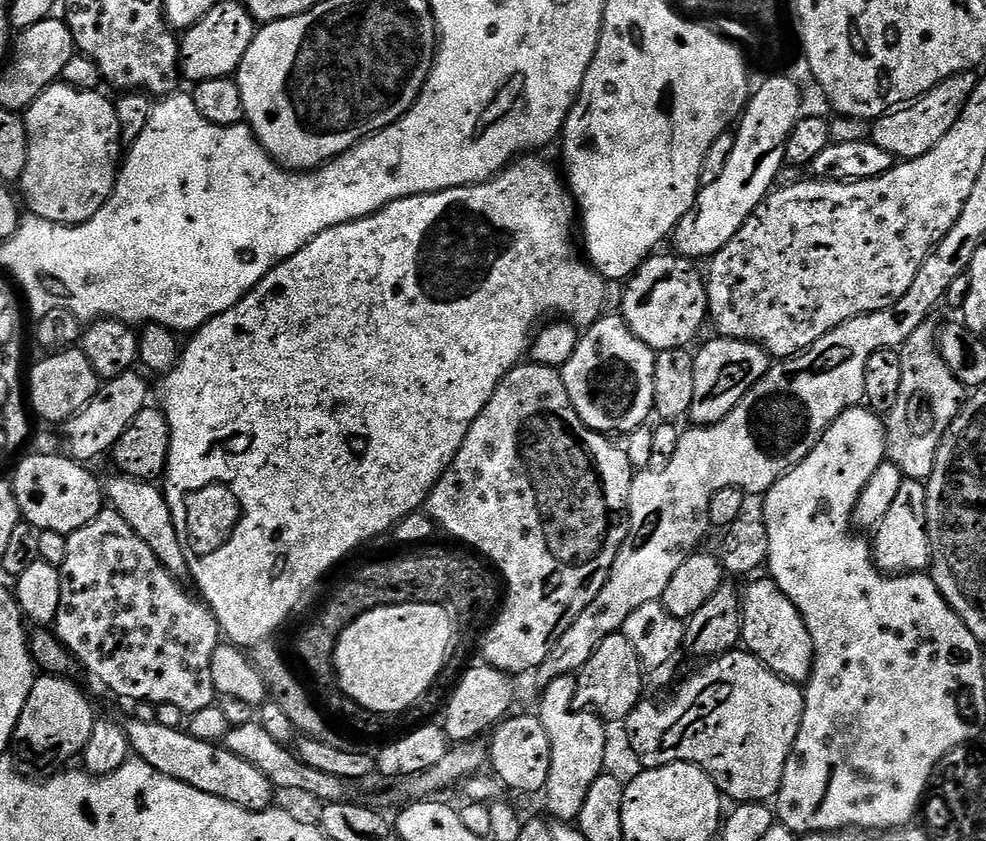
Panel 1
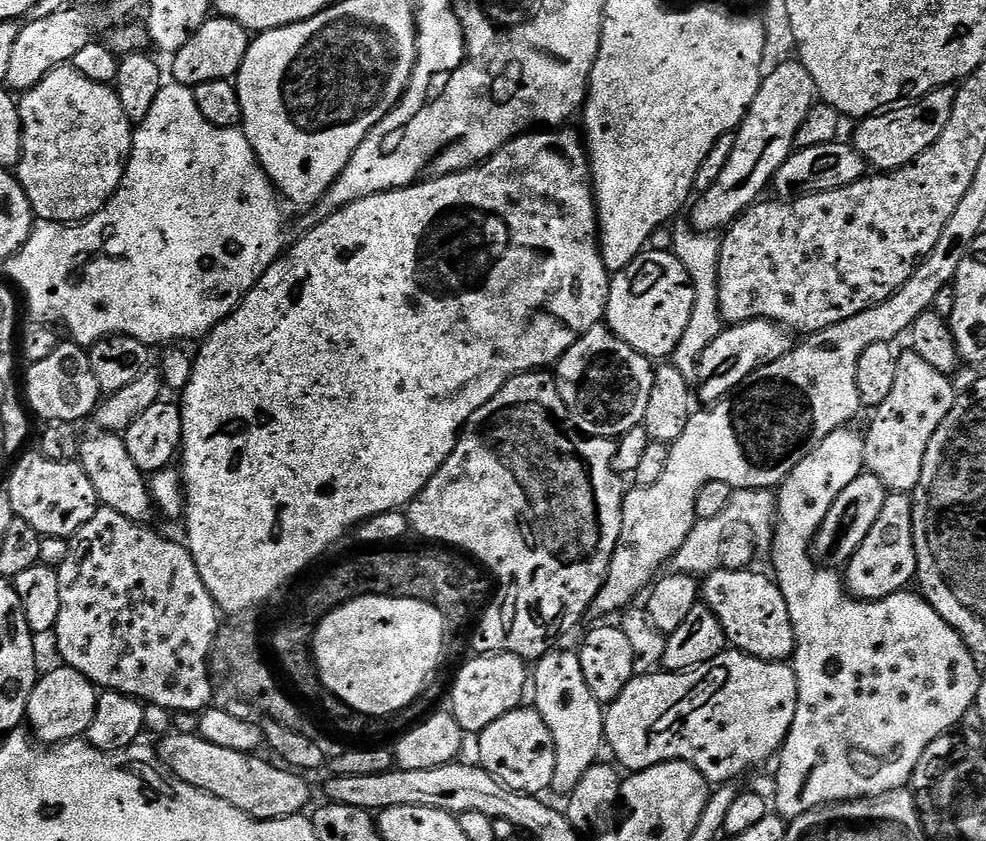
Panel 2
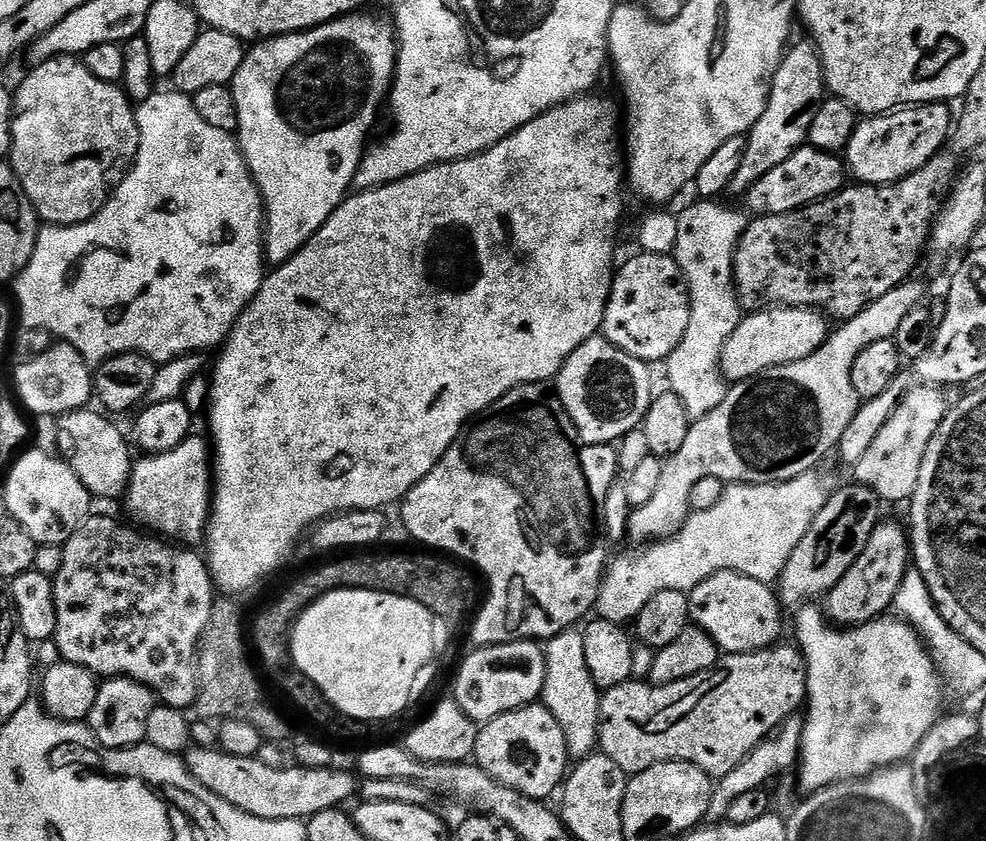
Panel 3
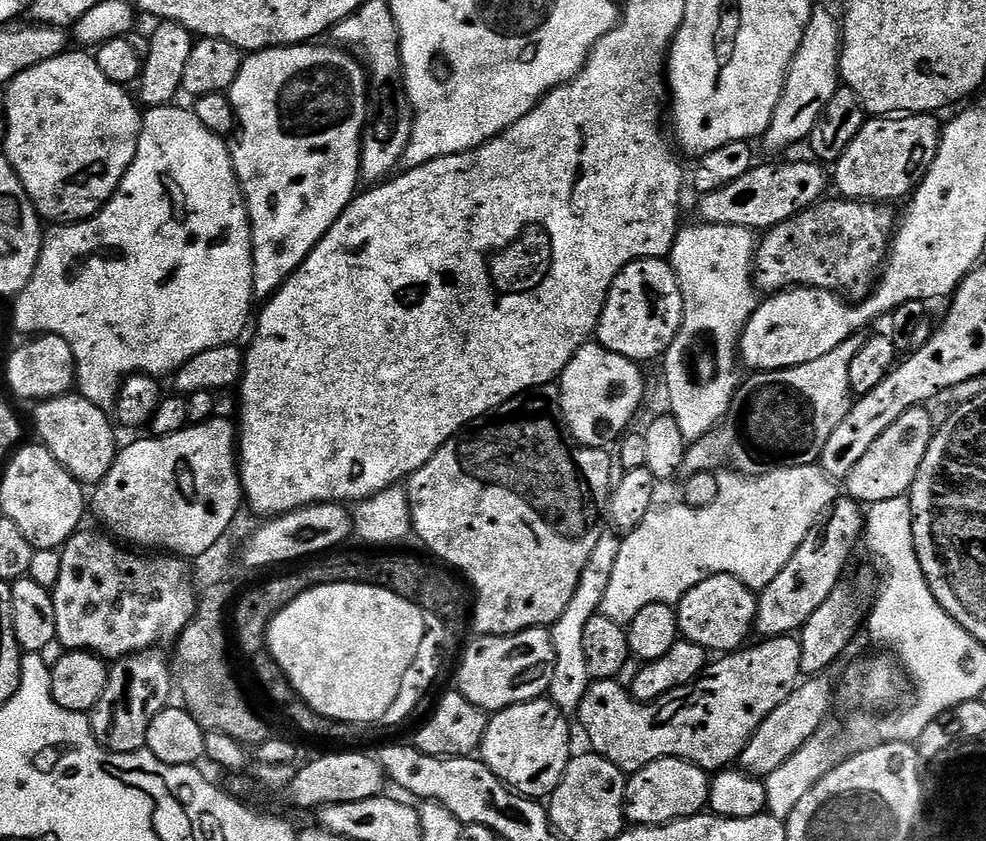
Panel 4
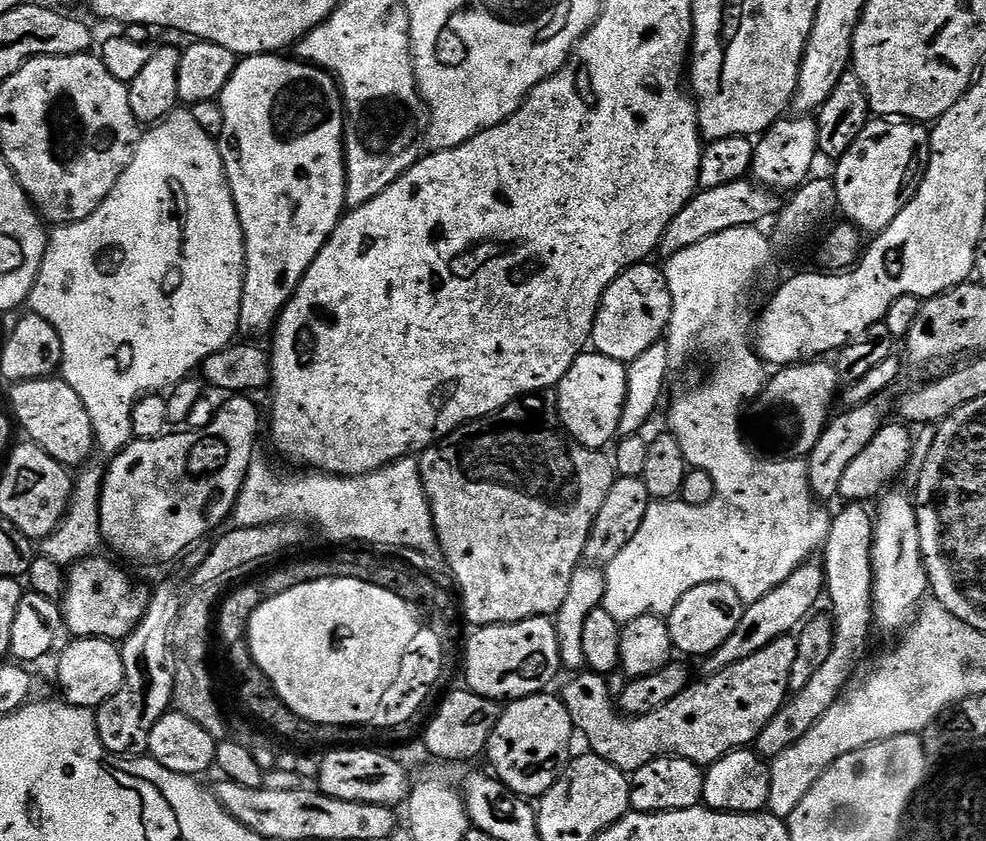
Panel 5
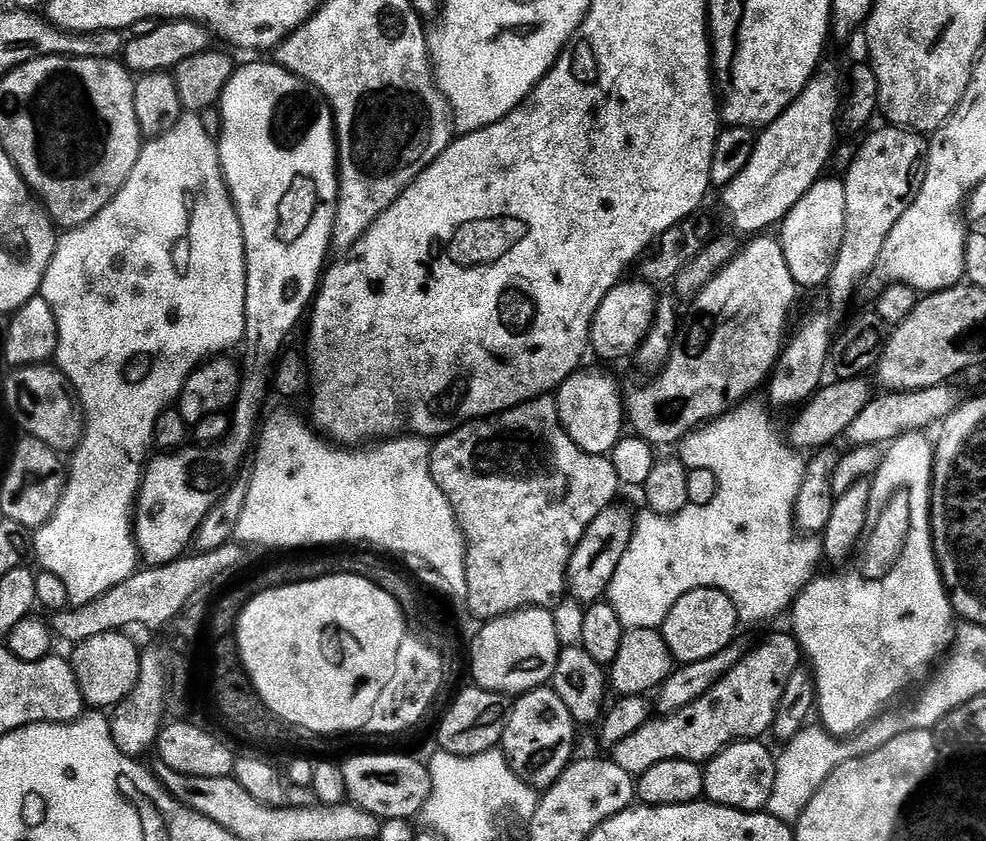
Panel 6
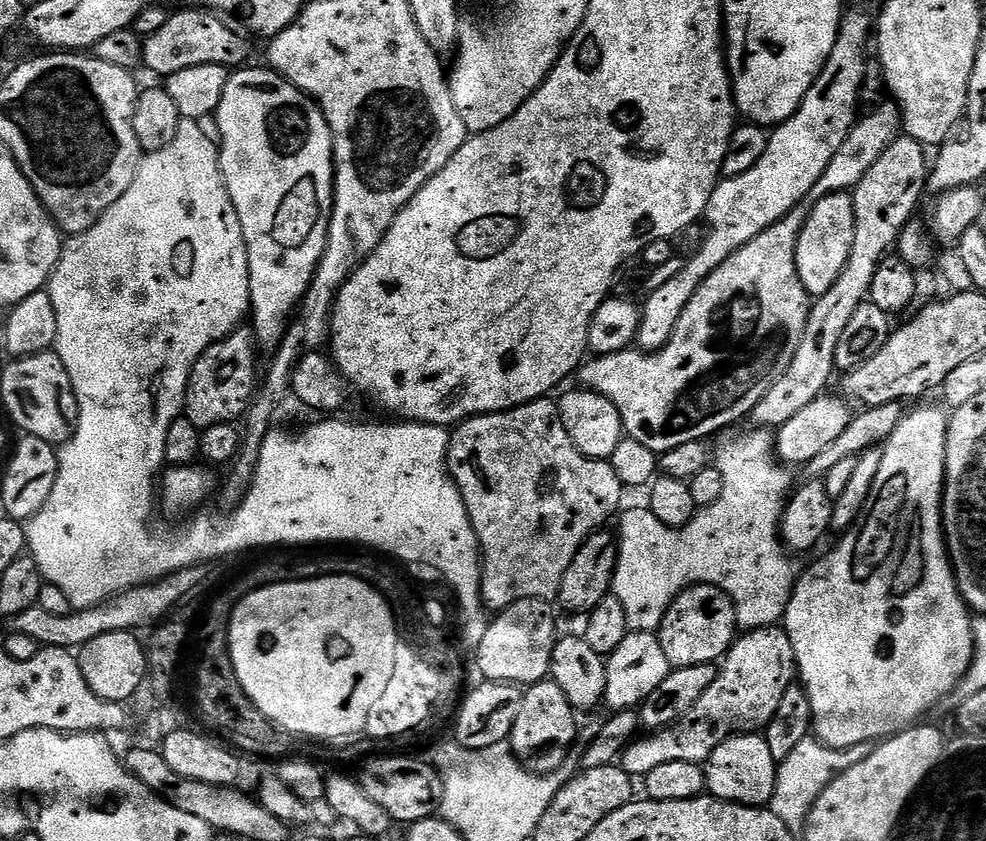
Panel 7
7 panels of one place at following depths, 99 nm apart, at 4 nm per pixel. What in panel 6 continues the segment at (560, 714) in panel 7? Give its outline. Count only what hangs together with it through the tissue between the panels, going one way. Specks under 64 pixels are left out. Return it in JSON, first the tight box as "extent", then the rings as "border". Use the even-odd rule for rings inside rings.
{"extent":[502,687,578,790],"border":[[[551,687],[535,688],[533,692],[525,692],[511,705],[504,726],[502,751],[516,777],[531,788],[547,790],[573,763],[576,731],[578,725],[570,710],[566,710],[566,702],[562,702]]]}

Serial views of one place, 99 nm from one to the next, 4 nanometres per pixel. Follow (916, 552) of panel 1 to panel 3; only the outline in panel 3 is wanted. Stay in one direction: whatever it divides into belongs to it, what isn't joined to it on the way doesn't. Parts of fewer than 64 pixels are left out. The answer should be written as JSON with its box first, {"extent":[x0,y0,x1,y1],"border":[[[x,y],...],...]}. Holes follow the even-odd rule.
{"extent":[822,520,910,625],"border":[[[887,520],[877,524],[854,566],[823,597],[822,611],[833,625],[865,624],[885,615],[895,605],[896,594],[910,570],[910,536],[903,523]]]}

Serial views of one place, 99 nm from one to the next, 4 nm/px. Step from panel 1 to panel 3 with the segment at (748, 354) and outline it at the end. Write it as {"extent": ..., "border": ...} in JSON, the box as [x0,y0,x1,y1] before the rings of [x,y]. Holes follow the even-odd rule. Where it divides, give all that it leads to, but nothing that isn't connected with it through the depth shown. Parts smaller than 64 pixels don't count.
{"extent":[720,306,830,382],"border":[[[773,306],[745,315],[734,334],[720,351],[720,372],[725,381],[739,382],[757,376],[765,368],[777,368],[802,358],[810,358],[826,342],[830,331],[829,317],[814,308]]]}

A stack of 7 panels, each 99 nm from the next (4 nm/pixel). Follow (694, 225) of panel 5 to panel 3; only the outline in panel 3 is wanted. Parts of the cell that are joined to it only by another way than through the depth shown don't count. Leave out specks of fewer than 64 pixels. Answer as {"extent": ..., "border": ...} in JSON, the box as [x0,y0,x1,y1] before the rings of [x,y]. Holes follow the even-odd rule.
{"extent":[742,146,846,217],"border":[[[811,146],[798,148],[790,154],[790,158],[786,158],[786,162],[782,162],[782,166],[774,166],[770,174],[763,176],[743,193],[742,200],[745,204],[743,207],[753,217],[797,212],[800,208],[823,200],[826,196],[836,195],[845,187],[844,176],[846,177],[846,164],[837,153],[823,152]]]}

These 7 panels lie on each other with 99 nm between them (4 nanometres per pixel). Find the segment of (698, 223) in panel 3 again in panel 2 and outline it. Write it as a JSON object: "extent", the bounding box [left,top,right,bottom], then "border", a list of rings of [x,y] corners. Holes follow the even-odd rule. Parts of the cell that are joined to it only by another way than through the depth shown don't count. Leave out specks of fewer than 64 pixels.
{"extent":[671,223,726,378],"border":[[[677,223],[671,229],[672,255],[686,266],[686,274],[690,274],[694,286],[694,310],[690,314],[690,326],[686,326],[686,334],[682,334],[682,342],[676,347],[674,363],[682,370],[682,374],[689,378],[695,377],[698,372],[697,358],[718,338],[726,325],[720,316],[720,302],[718,300],[718,266],[720,265],[720,240],[707,232],[698,232],[691,223]]]}

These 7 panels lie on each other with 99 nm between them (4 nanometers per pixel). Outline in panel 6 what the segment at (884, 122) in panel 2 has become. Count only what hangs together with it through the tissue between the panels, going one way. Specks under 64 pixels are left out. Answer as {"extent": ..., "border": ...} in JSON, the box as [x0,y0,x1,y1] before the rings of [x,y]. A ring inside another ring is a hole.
{"extent":[826,126,929,304],"border":[[[904,126],[883,127],[878,129],[857,150],[856,157],[848,164],[848,173],[843,173],[842,176],[846,190],[846,230],[844,231],[844,241],[838,250],[838,258],[834,262],[834,270],[826,285],[826,291],[838,304],[850,299],[856,287],[867,276],[869,279],[875,273],[876,263],[886,246],[886,238],[890,234],[890,230],[894,230],[898,218],[902,218],[902,214],[906,214],[906,210],[920,193],[924,172],[928,168],[929,141],[921,133],[911,131]]]}

